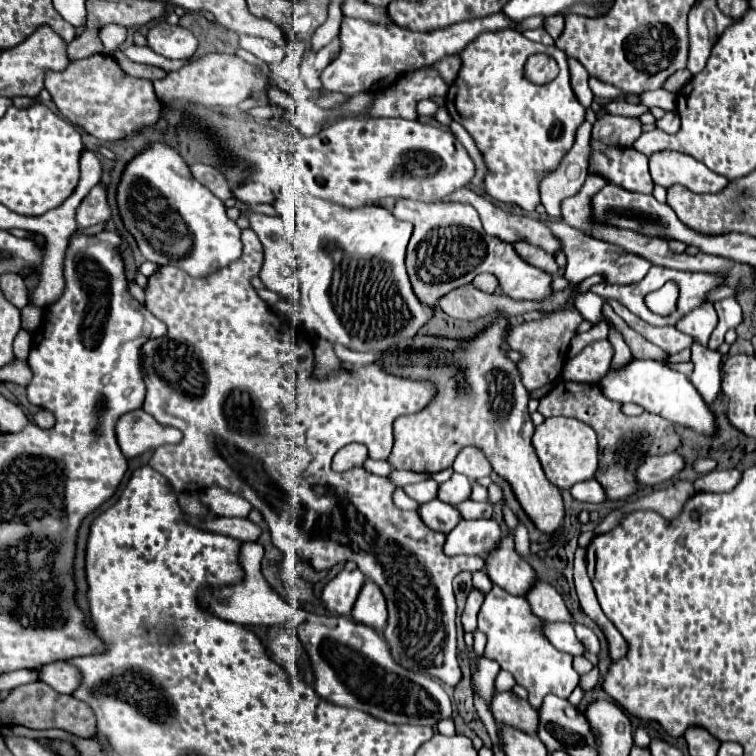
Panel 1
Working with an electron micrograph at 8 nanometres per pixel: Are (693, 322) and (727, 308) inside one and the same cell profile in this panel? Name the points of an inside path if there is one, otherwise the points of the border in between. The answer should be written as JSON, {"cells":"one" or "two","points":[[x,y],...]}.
{"cells":"two","points":[[709,348],[710,337],[714,329],[716,328],[716,325],[718,325],[718,316],[713,304]]}

